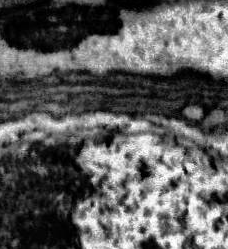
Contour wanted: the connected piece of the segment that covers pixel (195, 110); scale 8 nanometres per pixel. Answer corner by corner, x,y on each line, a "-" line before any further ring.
187,102
185,108
181,110
183,118
203,118
205,114
205,108
201,104
195,104
195,102

